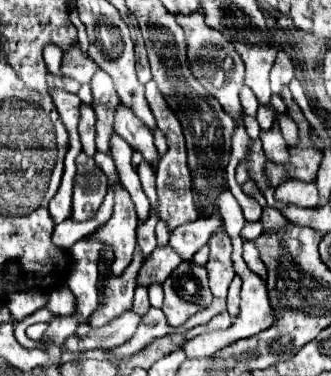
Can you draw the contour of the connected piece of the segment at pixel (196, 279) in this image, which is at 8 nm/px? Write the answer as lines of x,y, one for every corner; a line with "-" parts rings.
182,263
174,273
162,283
164,289
164,315
168,325
180,327
194,313
202,311
212,303
212,293
208,287
208,273
204,267
194,263

